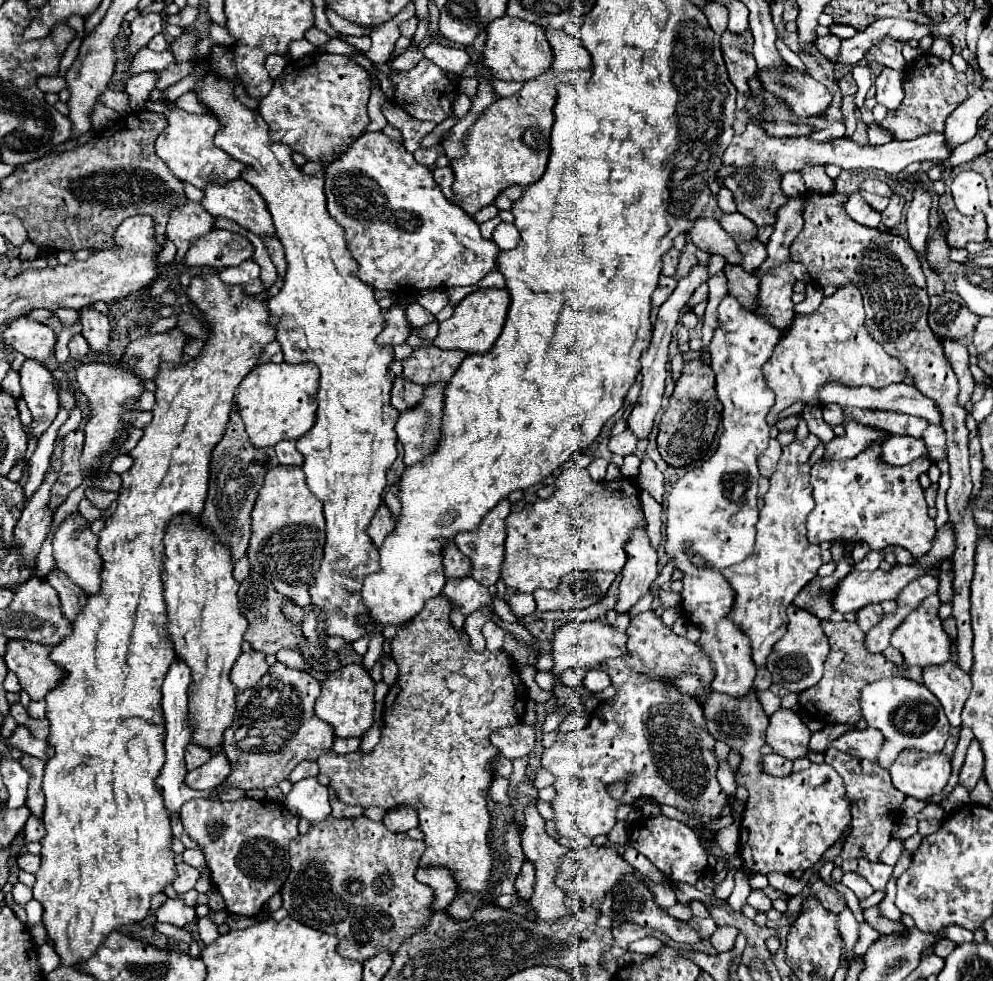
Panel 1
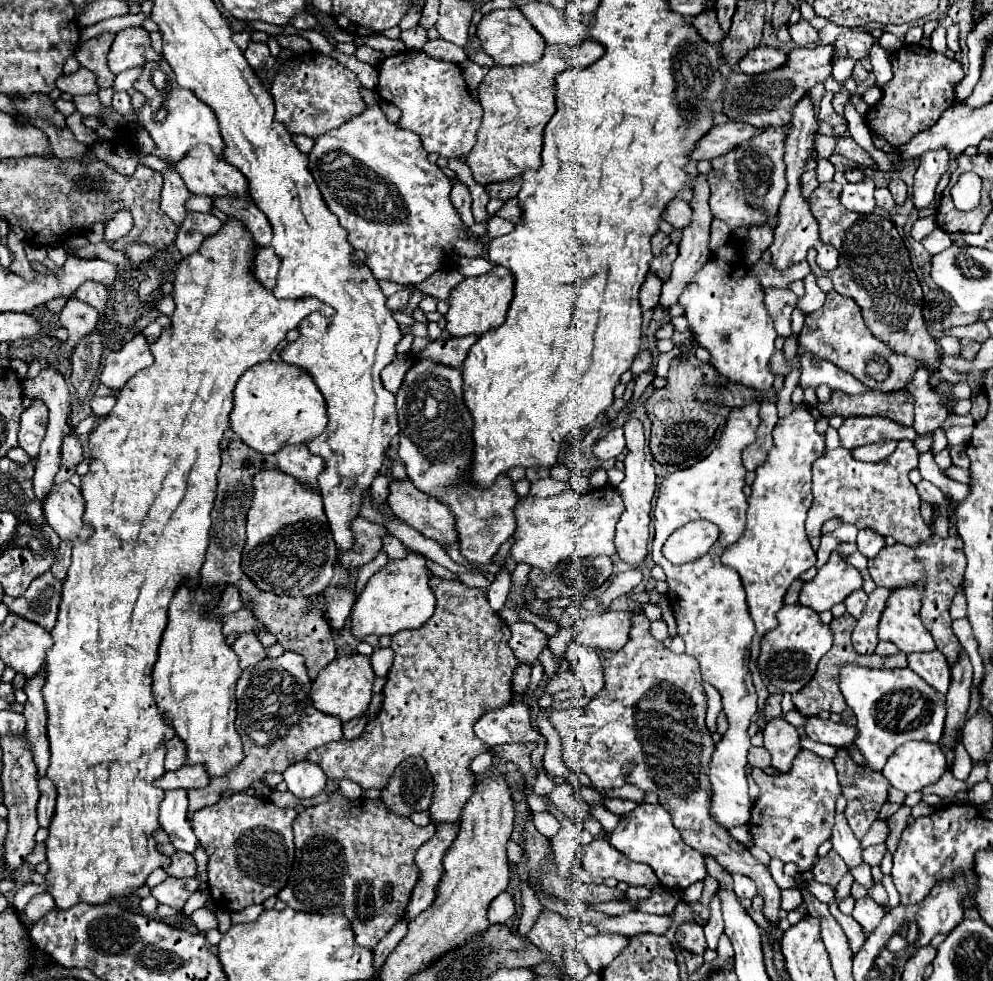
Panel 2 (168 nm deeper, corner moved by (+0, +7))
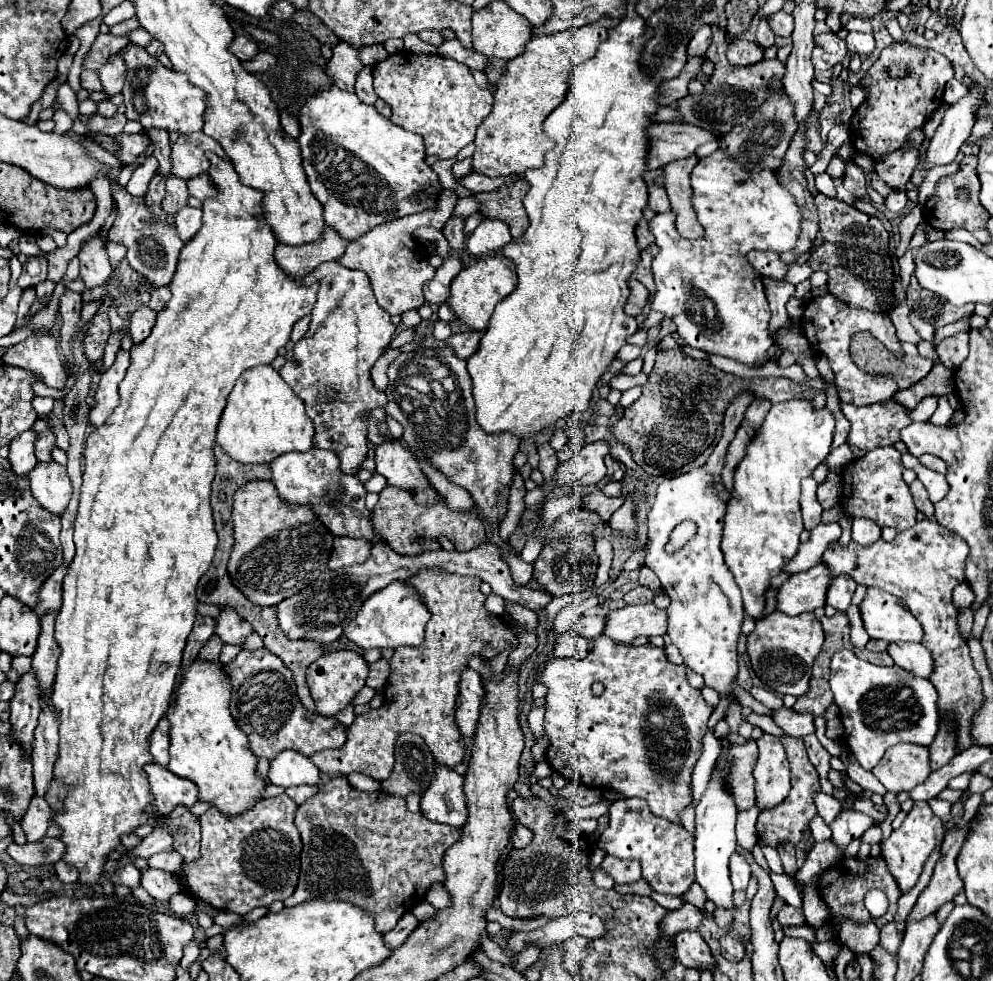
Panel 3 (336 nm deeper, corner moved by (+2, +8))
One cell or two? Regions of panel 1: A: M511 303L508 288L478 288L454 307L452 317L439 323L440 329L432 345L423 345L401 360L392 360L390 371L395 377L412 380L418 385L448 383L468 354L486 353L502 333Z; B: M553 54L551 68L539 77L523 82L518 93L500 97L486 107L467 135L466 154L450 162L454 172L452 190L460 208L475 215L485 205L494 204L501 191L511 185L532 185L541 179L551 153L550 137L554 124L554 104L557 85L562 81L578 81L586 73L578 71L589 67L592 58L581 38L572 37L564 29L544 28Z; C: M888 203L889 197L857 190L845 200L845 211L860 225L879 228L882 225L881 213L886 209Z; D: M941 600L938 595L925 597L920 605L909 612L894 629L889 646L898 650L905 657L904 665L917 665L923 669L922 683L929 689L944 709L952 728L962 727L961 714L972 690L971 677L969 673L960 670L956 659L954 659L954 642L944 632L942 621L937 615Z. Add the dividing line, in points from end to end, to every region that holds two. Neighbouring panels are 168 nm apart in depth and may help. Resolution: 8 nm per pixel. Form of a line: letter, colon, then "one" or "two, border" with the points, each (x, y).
A: two, border (432, 344), (442, 349), (463, 349), (469, 353)
B: two, border (551, 68), (553, 67), (558, 71), (577, 70)
C: two, border (861, 192), (860, 194), (863, 199), (880, 214)
D: two, border (953, 659), (932, 664), (923, 669)

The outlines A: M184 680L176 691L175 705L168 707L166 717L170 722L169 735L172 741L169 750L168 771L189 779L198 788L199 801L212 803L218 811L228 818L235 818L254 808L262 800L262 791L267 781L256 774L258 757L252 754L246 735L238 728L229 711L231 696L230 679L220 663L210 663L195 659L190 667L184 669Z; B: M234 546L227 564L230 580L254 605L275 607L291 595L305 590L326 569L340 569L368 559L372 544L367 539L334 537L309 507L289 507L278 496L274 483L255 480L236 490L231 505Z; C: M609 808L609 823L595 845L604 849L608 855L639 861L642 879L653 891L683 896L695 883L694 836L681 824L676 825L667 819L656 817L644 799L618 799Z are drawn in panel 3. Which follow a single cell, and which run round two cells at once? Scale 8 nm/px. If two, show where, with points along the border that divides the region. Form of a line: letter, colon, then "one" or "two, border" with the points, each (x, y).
A: one
B: two, border (335, 538), (332, 541), (332, 548), (327, 561), (329, 567)
C: one

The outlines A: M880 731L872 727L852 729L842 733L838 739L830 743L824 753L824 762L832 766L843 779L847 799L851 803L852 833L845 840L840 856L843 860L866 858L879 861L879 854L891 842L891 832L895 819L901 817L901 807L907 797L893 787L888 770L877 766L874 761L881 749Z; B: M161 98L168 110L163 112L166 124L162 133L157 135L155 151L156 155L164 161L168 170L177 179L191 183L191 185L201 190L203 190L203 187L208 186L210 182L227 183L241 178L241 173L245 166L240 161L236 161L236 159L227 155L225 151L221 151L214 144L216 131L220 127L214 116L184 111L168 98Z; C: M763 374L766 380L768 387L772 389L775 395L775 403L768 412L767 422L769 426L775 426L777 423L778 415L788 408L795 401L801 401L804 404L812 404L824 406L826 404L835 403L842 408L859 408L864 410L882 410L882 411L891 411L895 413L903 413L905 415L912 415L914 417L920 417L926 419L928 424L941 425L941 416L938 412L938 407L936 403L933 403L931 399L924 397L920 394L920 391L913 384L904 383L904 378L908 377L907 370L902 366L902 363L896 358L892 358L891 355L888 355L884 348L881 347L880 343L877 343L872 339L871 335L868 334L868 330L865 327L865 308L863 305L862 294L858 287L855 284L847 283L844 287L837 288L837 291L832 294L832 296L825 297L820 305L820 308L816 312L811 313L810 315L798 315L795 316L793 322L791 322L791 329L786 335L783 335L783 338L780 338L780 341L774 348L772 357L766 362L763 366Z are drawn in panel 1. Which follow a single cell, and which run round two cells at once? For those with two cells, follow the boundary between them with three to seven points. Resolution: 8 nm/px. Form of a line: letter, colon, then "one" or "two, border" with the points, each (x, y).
A: two, border (829, 748), (832, 747), (858, 758), (867, 758), (873, 761)
B: one
C: two, border (903, 382), (873, 388), (828, 381), (816, 390), (819, 403)

